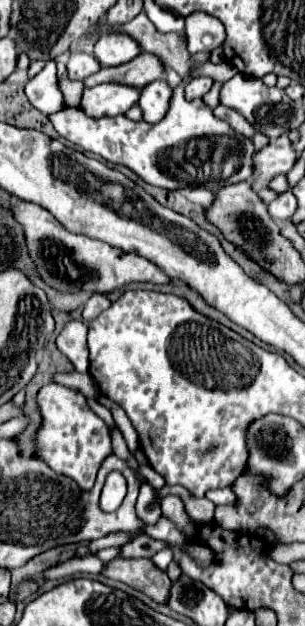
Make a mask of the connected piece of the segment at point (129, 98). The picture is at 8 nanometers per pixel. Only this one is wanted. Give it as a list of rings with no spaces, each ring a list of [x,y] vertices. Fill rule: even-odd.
[[[98,84],[94,88],[84,88],[82,92],[82,112],[86,116],[118,116],[124,114],[132,104],[138,102],[140,90],[122,84]]]

